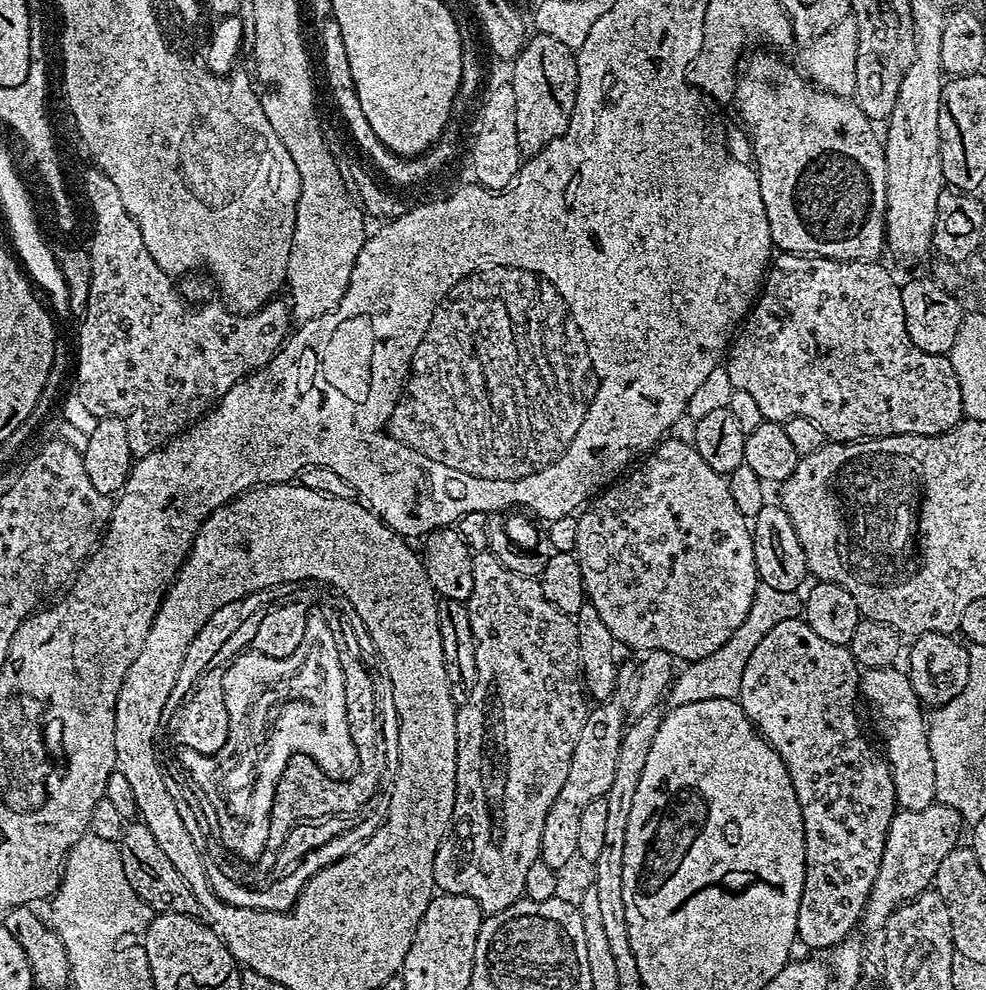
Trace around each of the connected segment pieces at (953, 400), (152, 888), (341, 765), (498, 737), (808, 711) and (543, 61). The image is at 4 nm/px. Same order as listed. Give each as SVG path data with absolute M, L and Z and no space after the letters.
M786 252L777 255L771 261L770 267L762 281L762 291L757 295L746 319L741 323L738 331L731 337L726 353L726 371L730 374L730 382L733 388L738 390L746 390L746 394L754 397L754 402L758 402L758 410L762 410L765 420L783 421L791 416L801 416L814 422L820 429L825 438L832 442L855 442L858 440L866 440L878 436L901 436L902 434L922 434L923 436L933 436L934 434L942 434L949 432L955 424L965 419L964 407L962 406L962 390L958 390L958 374L954 374L954 366L948 356L939 356L938 354L926 354L926 350L918 350L918 346L914 346L914 342L910 342L910 334L906 334L906 314L902 314L902 294L900 293L900 284L895 280L886 269L883 263L875 260L835 260L834 258L826 258L825 256L810 256L807 254L797 254L795 252Z
M142 822L125 823L118 841L120 857L122 858L122 870L126 870L126 882L130 882L130 890L146 902L153 913L173 912L174 914L186 914L196 916L201 911L198 898L194 898L194 890L186 886L186 878L174 870L170 858L166 858L154 834Z
M298 590L298 600L300 606L304 606L304 640L306 640L306 652L304 652L305 668L307 673L300 670L300 648L304 646L296 644L292 652L276 658L264 658L264 680L289 680L291 687L289 692L294 692L296 700L288 700L288 704L280 704L281 716L276 716L276 724L272 724L272 744L268 744L268 764L264 764L264 772L272 768L272 764L280 764L284 756L292 756L296 752L309 755L321 767L328 776L337 778L347 778L357 773L357 759L354 742L351 741L350 726L347 724L346 712L346 690L343 674L343 662L341 660L342 648L336 645L336 636L332 633L332 628L328 625L328 620L324 617L324 612L309 598L303 591Z
M491 550L487 552L475 553L475 555L472 557L472 569L474 570L474 590L470 594L470 598L468 601L466 601L466 603L468 605L468 613L470 614L470 630L476 639L478 682L474 682L474 690L470 694L470 698L465 704L459 705L456 713L456 793L454 794L454 810L452 811L450 831L447 833L447 835L445 835L444 841L441 842L439 850L436 851L432 883L437 889L439 889L441 893L449 892L450 894L462 894L463 896L474 898L474 902L478 902L481 912L491 914L506 910L506 906L510 906L514 902L518 902L524 896L526 874L530 870L530 865L535 860L540 859L540 847L542 846L542 826L546 826L546 814L550 814L550 806L554 806L554 798L558 798L558 790L562 790L562 786L566 782L566 774L570 774L570 758L574 758L574 746L578 746L578 738L582 734L582 726L586 726L586 718L588 717L588 713L590 711L590 704L586 699L586 689L582 679L582 669L580 666L580 647L578 646L578 630L576 629L575 619L568 616L562 610L558 610L558 606L554 606L554 602L550 602L546 599L546 594L542 594L542 586L540 585L537 577L514 574L514 570L510 570L506 566L502 566L502 562L498 562L498 558L494 553L491 552Z
M802 618L779 622L778 626L770 630L759 642L751 654L750 660L746 663L746 670L742 673L741 692L738 703L747 714L748 721L752 723L756 731L768 741L769 746L782 758L786 770L792 779L792 785L798 798L798 806L802 810L802 822L804 823L804 837L806 838L806 862L804 863L804 885L802 886L802 902L798 906L798 930L796 935L801 945L808 948L825 948L831 950L843 940L849 939L852 932L863 921L864 907L868 905L870 892L874 890L874 880L878 878L879 867L882 866L884 854L884 843L888 837L890 824L898 811L896 801L896 787L892 777L892 768L888 765L887 759L879 751L872 749L870 741L864 737L860 729L860 720L856 717L856 700L861 699L860 678L862 669L852 656L852 651L847 646L826 642L826 638L818 638L814 630Z
M539 34L527 37L527 43L517 53L512 68L510 82L514 86L514 115L518 121L518 146L525 157L533 156L542 151L554 138L567 132L570 118L576 101L578 90L578 66L574 49L566 46L566 42L558 42L558 38L550 38Z

